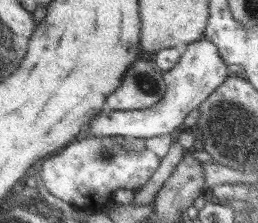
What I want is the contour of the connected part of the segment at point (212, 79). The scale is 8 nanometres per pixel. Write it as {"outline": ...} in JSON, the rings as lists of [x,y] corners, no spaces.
{"outline":[[[207,37],[183,47],[183,54],[179,62],[165,71],[165,82],[168,82],[168,92],[161,100],[145,110],[110,110],[101,111],[101,114],[89,121],[83,137],[117,137],[148,139],[161,137],[175,131],[184,123],[185,116],[191,110],[197,109],[208,100],[213,92],[229,78],[227,63],[221,58],[220,48]]]}

